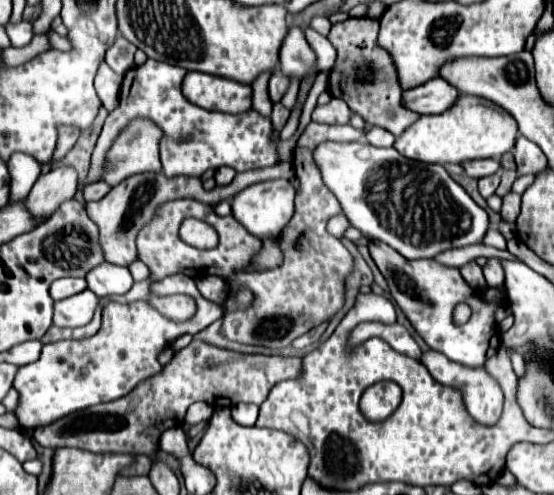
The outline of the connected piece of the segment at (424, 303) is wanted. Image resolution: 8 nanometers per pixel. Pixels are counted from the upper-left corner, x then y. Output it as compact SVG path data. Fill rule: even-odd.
M379 240L369 242L369 252L377 268L385 276L391 296L395 298L403 314L409 318L409 322L413 324L417 334L427 342L429 348L469 368L479 368L485 364L489 354L493 354L501 343L497 322L495 322L495 312L505 302L505 296L507 296L505 286L497 288L501 294L501 300L489 302L463 280L459 268L445 266L437 260L407 260L405 256L397 254L397 250L393 250L389 244L379 242ZM459 302L469 304L473 310L471 320L463 326L455 326L451 322L453 308Z

